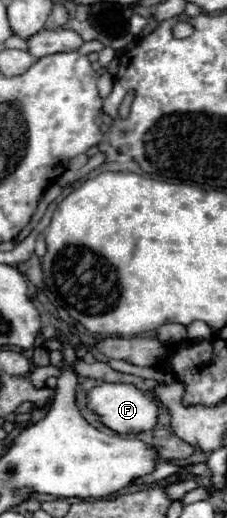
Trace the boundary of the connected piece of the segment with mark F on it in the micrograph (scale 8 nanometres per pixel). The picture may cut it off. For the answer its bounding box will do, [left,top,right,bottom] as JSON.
[87,384,157,434]

